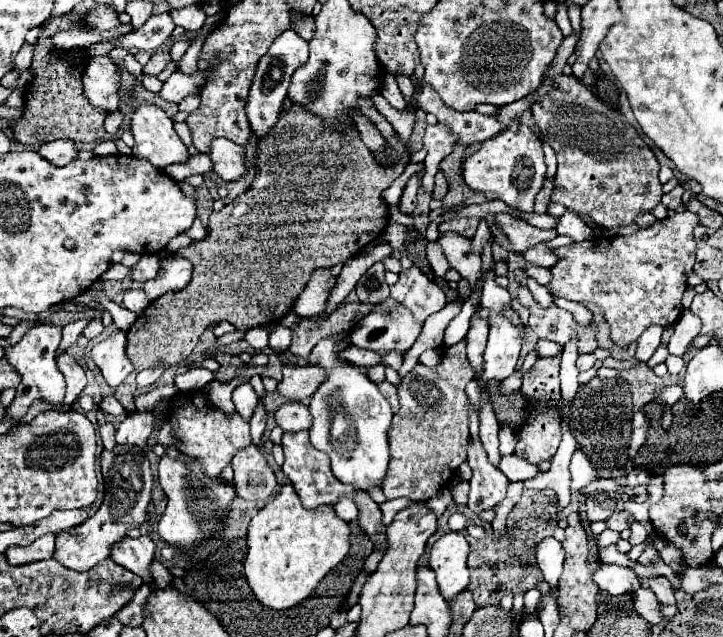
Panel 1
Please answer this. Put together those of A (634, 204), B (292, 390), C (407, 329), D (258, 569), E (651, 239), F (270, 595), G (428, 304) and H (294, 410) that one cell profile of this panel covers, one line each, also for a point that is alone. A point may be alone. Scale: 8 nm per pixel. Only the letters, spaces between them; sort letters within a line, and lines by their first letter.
A
B
C
D F
E
G
H

